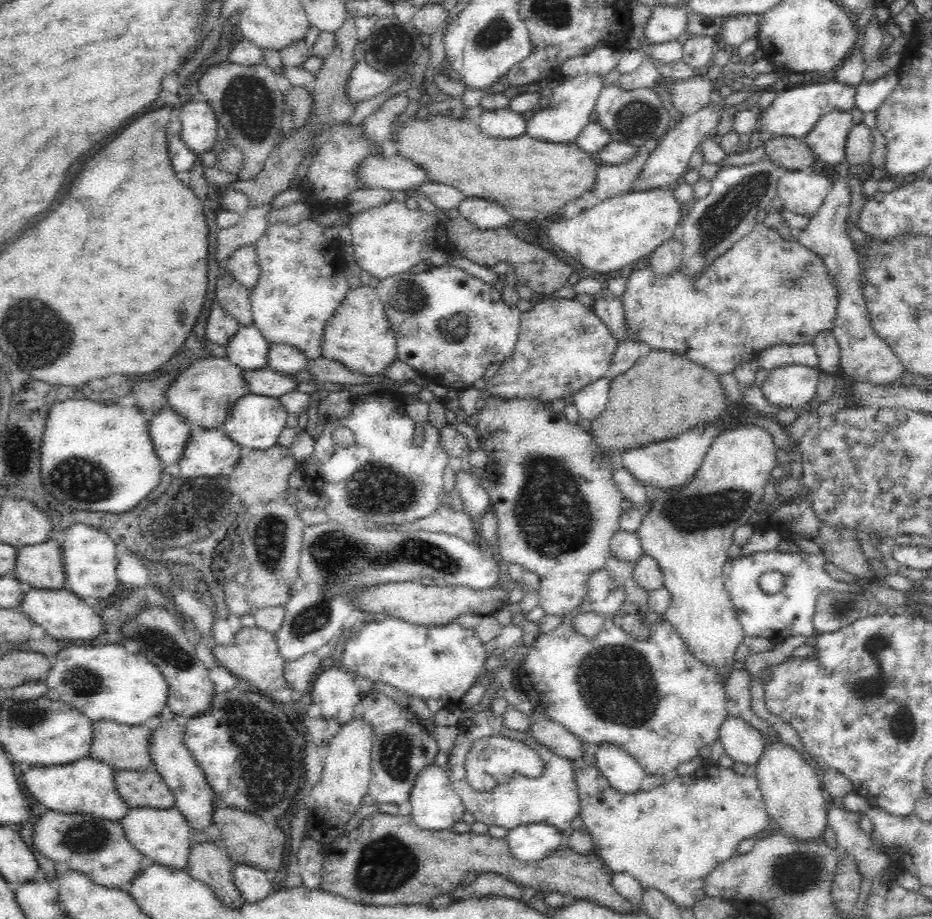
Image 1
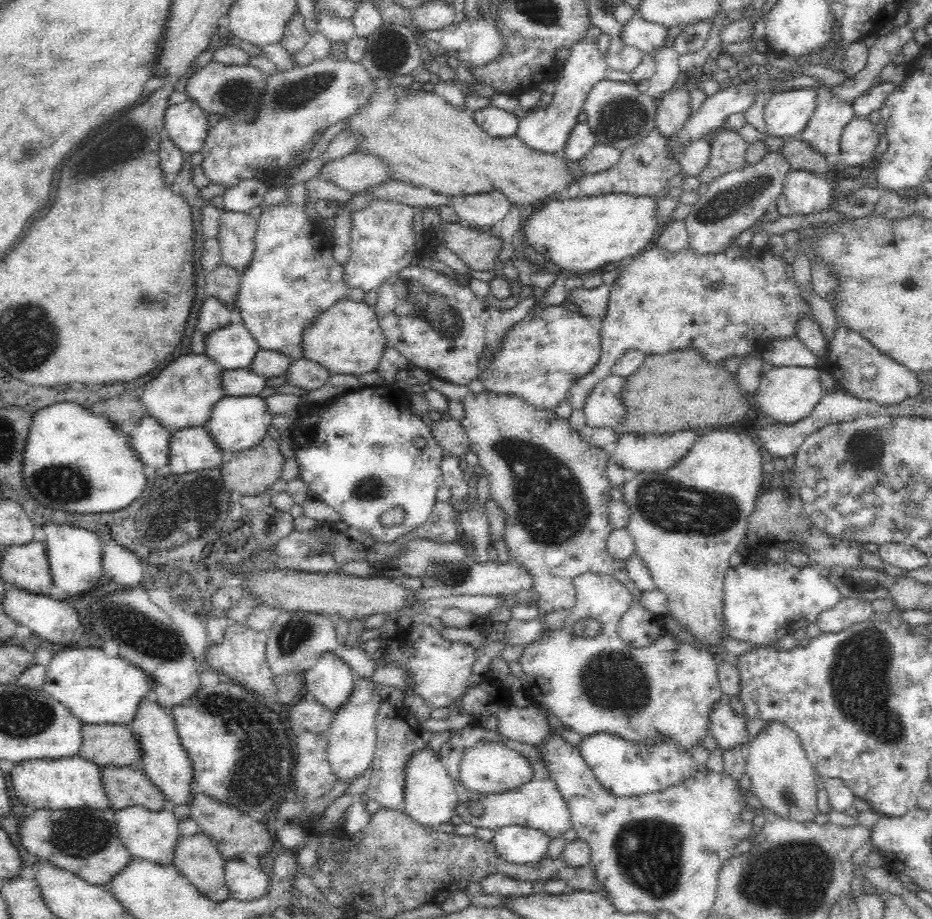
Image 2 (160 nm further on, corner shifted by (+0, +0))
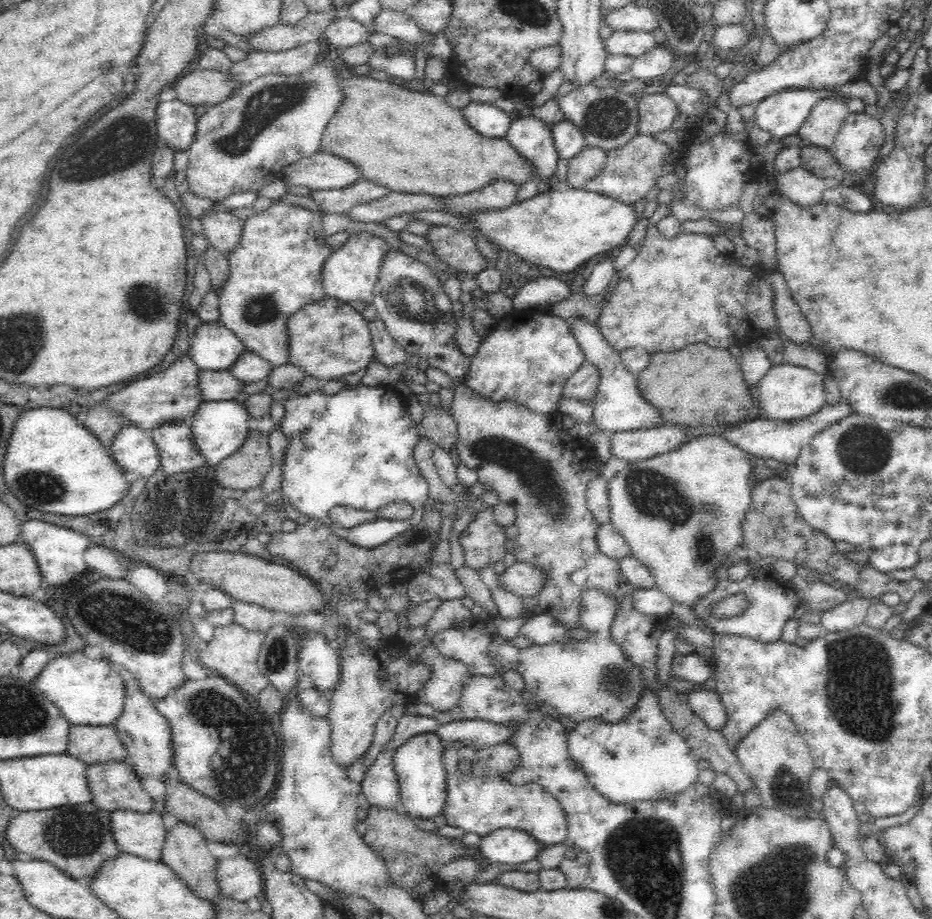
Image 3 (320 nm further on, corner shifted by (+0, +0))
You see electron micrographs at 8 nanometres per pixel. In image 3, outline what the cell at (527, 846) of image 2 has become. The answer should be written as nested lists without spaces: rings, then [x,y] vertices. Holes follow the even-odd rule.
[[[502,828],[481,838],[478,849],[486,861],[496,864],[522,864],[537,858],[542,844],[520,830]]]

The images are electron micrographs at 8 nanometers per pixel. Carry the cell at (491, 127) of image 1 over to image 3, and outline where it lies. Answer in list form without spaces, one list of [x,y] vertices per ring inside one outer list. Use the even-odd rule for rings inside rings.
[[[471,101],[466,107],[461,109],[466,123],[488,138],[502,138],[509,130],[510,116],[491,104],[484,104]]]

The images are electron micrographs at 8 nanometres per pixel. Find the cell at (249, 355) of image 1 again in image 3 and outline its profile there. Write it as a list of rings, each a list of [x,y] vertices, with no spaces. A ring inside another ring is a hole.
[[[203,322],[193,332],[190,358],[200,370],[227,370],[245,352],[232,331],[217,322]]]

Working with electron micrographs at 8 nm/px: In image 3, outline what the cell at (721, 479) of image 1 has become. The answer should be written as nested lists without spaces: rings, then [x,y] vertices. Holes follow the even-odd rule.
[[[700,435],[690,440],[686,446],[678,446],[677,450],[670,450],[663,454],[658,454],[654,458],[648,458],[642,461],[627,462],[627,466],[608,479],[608,507],[610,507],[610,524],[622,535],[622,538],[630,547],[630,555],[636,558],[640,563],[644,564],[648,570],[654,575],[655,584],[664,594],[667,594],[673,602],[680,604],[694,604],[698,598],[706,597],[716,588],[716,570],[722,567],[726,554],[730,550],[737,547],[742,542],[742,521],[744,520],[747,510],[750,508],[751,492],[750,492],[750,462],[749,455],[746,451],[742,451],[740,447],[724,440],[717,435]]]

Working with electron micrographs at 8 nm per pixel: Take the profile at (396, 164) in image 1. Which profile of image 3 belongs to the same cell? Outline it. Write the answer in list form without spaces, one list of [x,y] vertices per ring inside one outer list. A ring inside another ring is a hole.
[[[319,150],[312,156],[282,166],[279,178],[292,186],[332,190],[354,184],[360,179],[360,171],[350,161]]]

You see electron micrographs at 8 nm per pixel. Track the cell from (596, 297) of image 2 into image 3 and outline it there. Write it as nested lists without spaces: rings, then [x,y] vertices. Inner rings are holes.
[[[538,278],[524,281],[512,297],[514,310],[528,309],[539,305],[552,305],[570,295],[570,288],[556,278]]]

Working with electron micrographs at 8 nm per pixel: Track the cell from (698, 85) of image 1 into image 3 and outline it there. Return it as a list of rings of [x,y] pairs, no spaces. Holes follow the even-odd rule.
[[[666,93],[646,94],[637,100],[638,134],[654,135],[670,128],[672,120],[679,113],[674,102]]]

